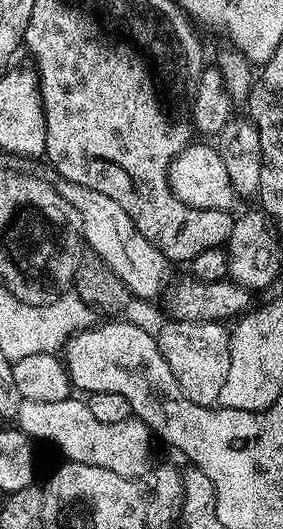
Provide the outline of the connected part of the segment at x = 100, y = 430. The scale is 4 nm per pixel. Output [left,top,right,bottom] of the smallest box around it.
[16,399,152,479]

